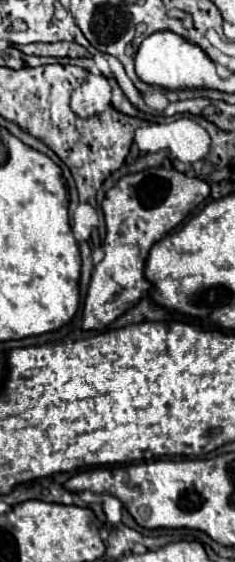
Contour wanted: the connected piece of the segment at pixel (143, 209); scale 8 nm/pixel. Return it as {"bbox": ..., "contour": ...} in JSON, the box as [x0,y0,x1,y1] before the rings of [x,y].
{"bbox":[83,168,209,330],"contour":[[[151,168],[135,174],[125,174],[103,200],[103,214],[107,222],[105,258],[95,266],[89,292],[83,306],[83,330],[103,330],[115,318],[119,318],[129,306],[139,302],[149,282],[143,276],[143,264],[149,248],[171,232],[183,218],[209,196],[209,184],[199,178],[189,178],[173,168]]]}

